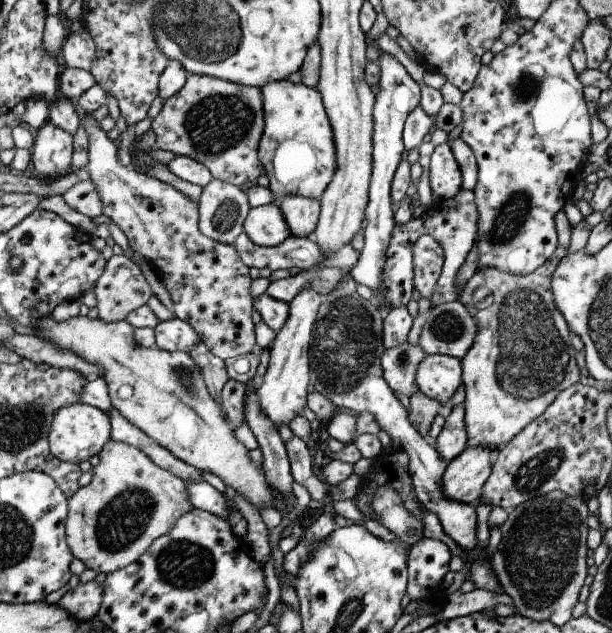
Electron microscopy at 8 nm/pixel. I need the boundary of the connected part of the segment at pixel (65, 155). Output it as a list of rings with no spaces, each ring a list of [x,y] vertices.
[[[50,121],[36,131],[31,147],[33,167],[47,179],[59,178],[70,172],[73,136]]]

